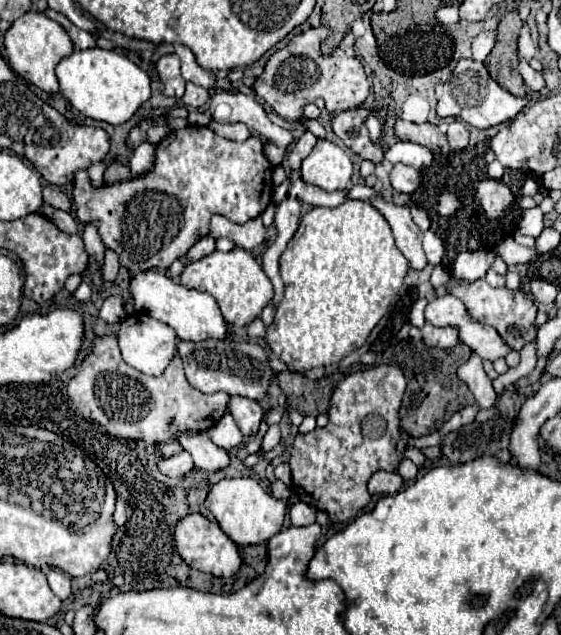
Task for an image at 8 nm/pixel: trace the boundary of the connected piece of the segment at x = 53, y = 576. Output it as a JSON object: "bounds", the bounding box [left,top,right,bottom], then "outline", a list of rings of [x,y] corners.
{"bounds":[47,570,71,600],"outline":[[[51,570],[47,572],[47,580],[49,580],[49,588],[61,598],[61,600],[67,600],[69,594],[71,594],[71,578],[61,572],[61,570]]]}

